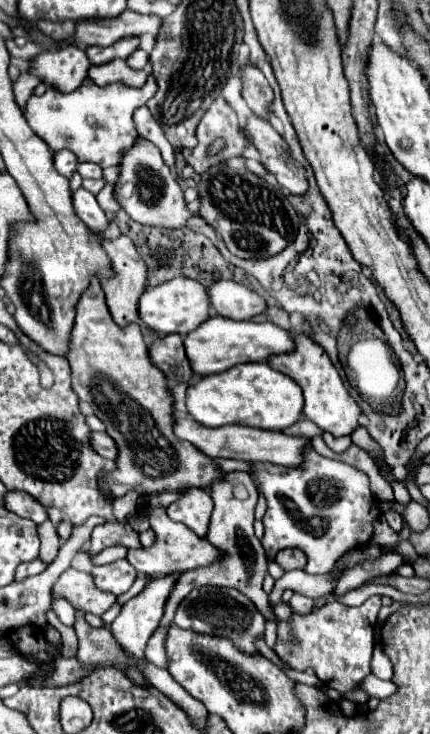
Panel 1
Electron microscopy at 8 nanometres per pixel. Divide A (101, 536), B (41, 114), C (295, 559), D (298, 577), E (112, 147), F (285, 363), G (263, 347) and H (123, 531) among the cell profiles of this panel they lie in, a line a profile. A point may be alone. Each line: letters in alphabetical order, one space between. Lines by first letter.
A H
B E
C
D
F
G

